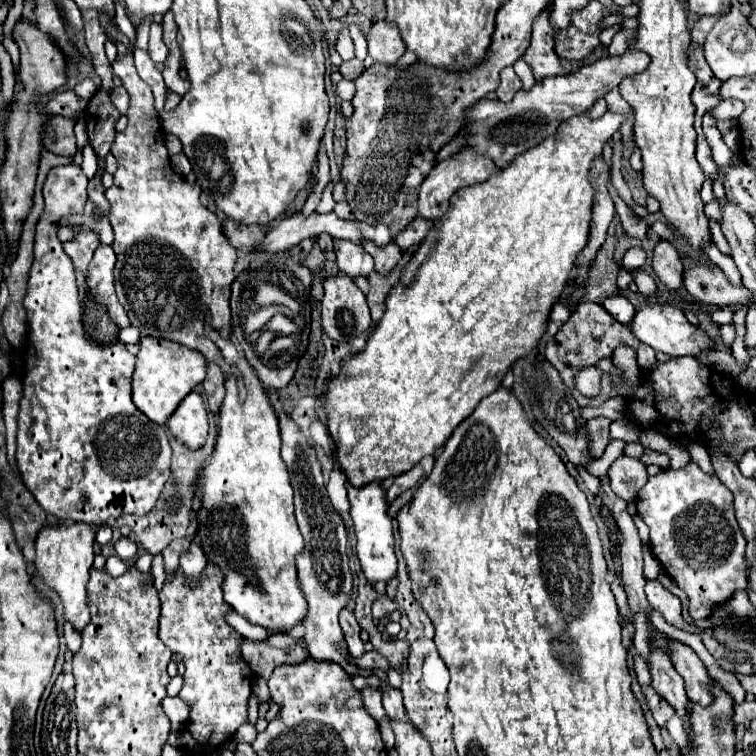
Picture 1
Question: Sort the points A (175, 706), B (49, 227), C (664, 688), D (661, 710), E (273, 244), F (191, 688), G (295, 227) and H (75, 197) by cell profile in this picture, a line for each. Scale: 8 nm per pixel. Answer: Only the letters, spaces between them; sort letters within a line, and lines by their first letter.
A
B H
C
D
E G
F

